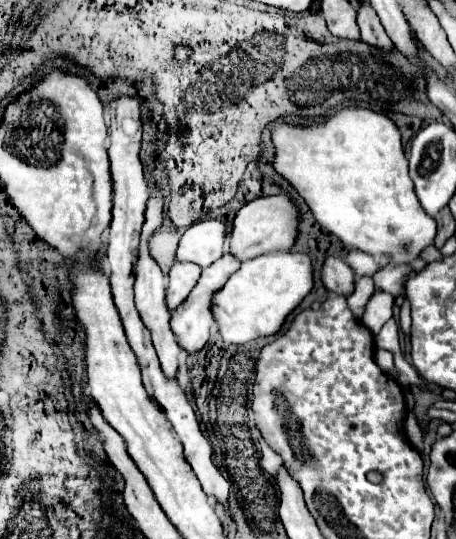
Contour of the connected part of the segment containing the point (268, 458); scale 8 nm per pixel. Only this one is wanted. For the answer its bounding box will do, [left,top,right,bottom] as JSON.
[260,441,282,473]

